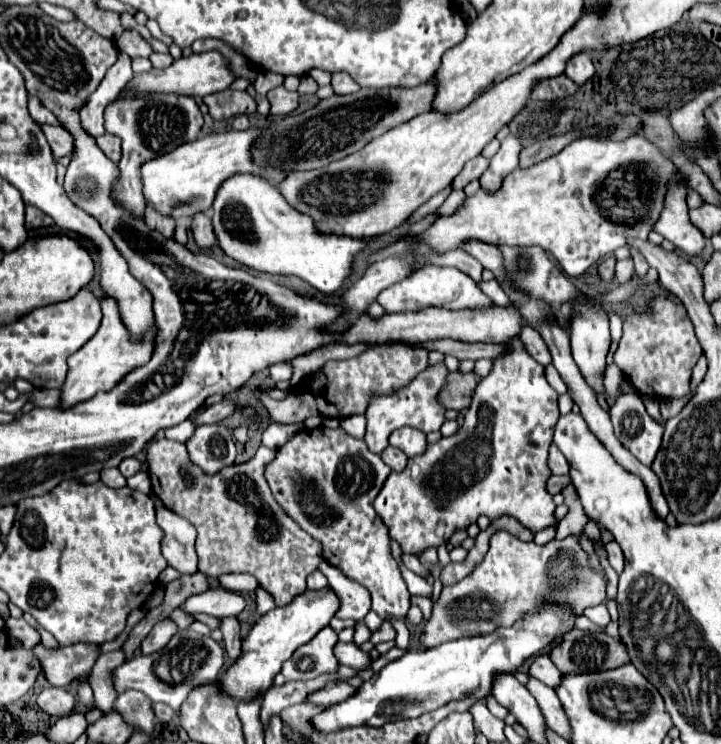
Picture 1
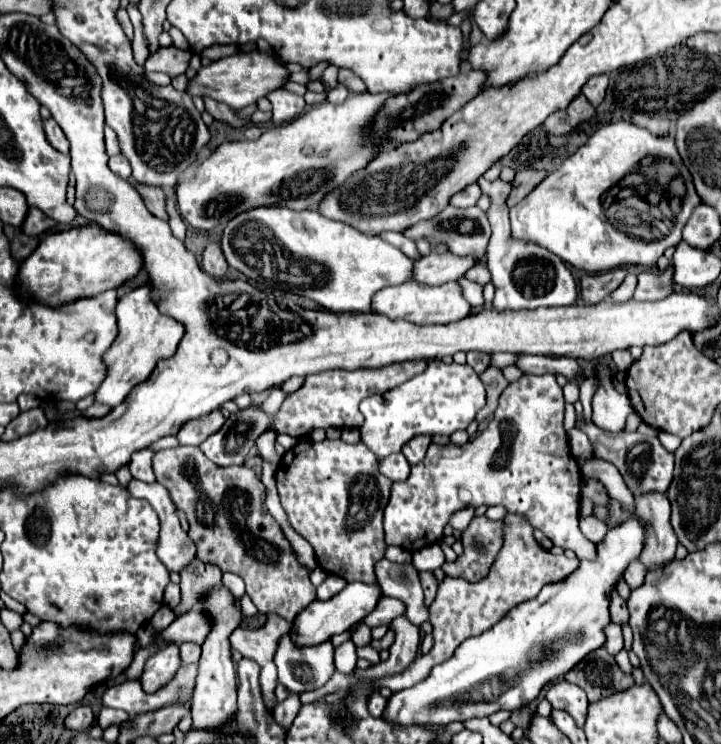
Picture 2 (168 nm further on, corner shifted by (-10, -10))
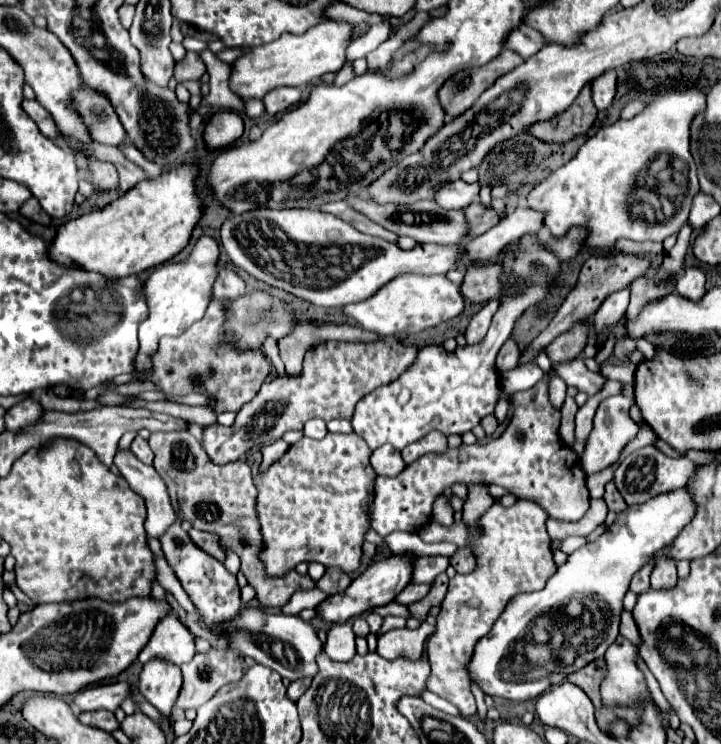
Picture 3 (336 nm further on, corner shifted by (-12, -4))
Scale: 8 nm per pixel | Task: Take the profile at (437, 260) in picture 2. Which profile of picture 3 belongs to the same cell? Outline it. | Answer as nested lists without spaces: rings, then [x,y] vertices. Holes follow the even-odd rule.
[[[518,207],[508,213],[494,229],[476,237],[476,241],[468,241],[464,251],[472,261],[492,261],[496,253],[500,253],[508,243],[520,239],[526,233],[538,233],[542,229],[542,215],[538,211]]]

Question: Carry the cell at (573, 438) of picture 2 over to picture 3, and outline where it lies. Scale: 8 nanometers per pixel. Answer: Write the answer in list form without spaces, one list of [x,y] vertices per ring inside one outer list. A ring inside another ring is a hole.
[[[618,395],[618,397],[610,397],[610,399],[604,399],[598,409],[606,409],[608,413],[598,413],[594,415],[594,429],[590,431],[586,443],[584,443],[584,451],[582,451],[582,469],[586,471],[586,475],[592,475],[608,465],[612,465],[622,447],[638,433],[638,425],[630,419],[630,407],[632,407],[634,401],[628,401],[628,397],[624,395]]]

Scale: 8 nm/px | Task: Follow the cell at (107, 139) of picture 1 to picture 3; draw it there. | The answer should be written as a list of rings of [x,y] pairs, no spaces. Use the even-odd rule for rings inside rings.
[[[92,161],[86,167],[84,177],[96,187],[96,189],[116,189],[118,187],[118,173],[116,167],[108,161]]]

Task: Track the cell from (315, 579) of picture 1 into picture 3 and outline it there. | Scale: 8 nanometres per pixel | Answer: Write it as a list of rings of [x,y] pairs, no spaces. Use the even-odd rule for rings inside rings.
[[[330,567],[326,569],[326,573],[322,575],[322,579],[316,583],[320,587],[320,591],[324,591],[326,595],[332,595],[332,593],[342,593],[346,591],[346,587],[350,585],[350,575],[344,573],[342,569],[338,567]]]

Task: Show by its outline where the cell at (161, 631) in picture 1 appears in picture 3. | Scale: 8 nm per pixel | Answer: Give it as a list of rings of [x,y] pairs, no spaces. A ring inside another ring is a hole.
[[[148,661],[138,681],[140,693],[164,715],[170,715],[180,685],[182,685],[182,671],[178,665],[168,665],[168,661]]]

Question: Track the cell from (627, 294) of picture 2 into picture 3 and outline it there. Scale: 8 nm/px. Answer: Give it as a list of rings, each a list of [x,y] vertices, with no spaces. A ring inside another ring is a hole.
[[[626,287],[616,293],[610,293],[600,305],[600,309],[594,313],[594,325],[596,325],[596,331],[600,333],[600,341],[604,339],[604,327],[616,323],[624,315],[628,301],[630,301],[630,289]]]

